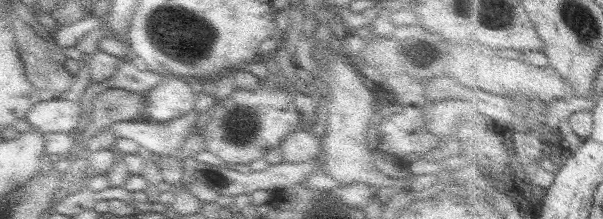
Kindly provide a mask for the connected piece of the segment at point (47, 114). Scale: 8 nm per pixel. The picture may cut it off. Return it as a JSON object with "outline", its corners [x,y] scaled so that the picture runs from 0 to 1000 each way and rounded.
{"outline":[[[90,447],[63,461],[46,511],[45,557],[75,612],[121,607],[131,594],[131,539],[136,530],[134,452],[116,461]]]}

